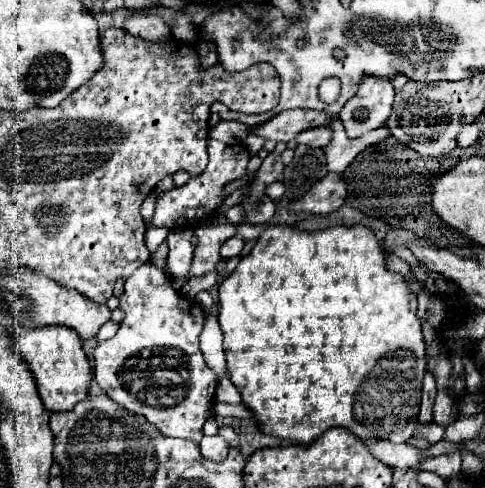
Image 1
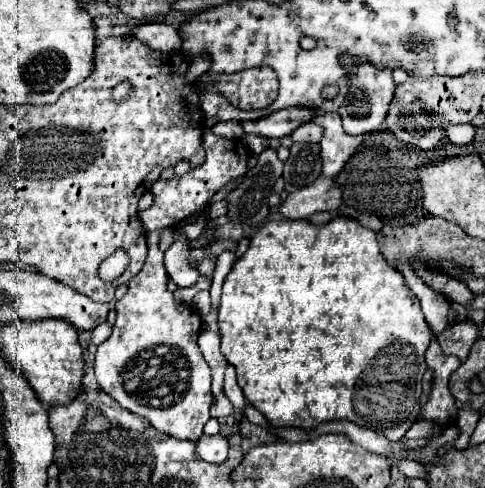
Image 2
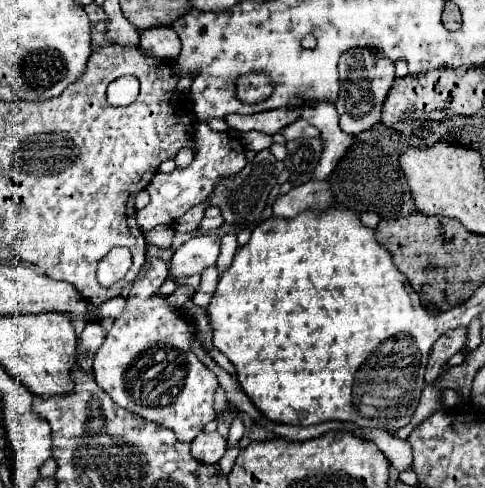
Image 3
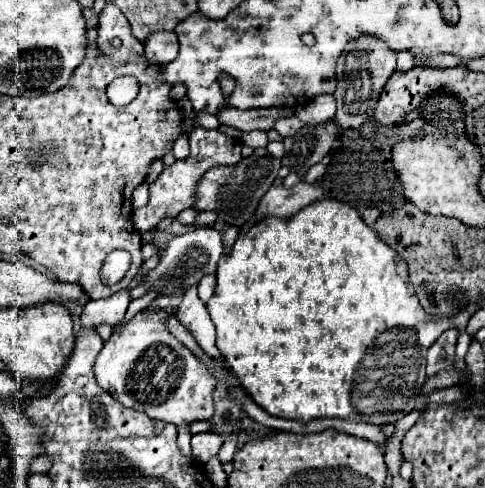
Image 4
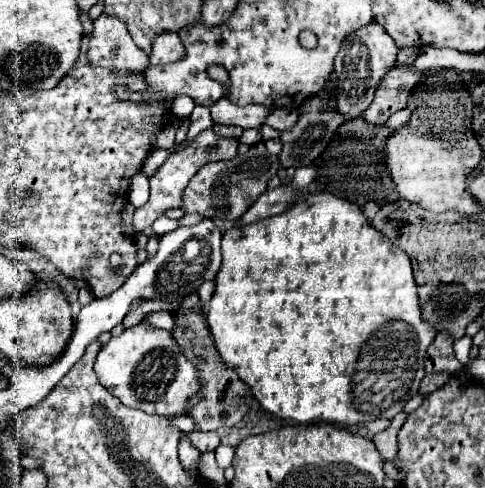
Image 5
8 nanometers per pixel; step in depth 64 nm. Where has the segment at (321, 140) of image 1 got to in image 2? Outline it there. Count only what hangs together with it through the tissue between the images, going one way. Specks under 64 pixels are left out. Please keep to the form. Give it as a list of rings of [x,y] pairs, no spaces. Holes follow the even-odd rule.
[[[308,122],[308,124],[302,124],[294,134],[292,134],[292,140],[294,142],[306,142],[306,144],[316,144],[320,142],[324,136],[324,128],[318,126],[316,122]]]

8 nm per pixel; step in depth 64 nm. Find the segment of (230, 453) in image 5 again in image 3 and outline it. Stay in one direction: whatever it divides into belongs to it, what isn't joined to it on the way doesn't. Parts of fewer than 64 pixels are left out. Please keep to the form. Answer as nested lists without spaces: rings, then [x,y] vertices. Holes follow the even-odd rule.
[[[236,416],[234,418],[234,422],[232,422],[232,426],[230,426],[230,436],[228,436],[228,448],[232,448],[240,438],[244,436],[244,424],[242,420],[240,420],[240,416]]]

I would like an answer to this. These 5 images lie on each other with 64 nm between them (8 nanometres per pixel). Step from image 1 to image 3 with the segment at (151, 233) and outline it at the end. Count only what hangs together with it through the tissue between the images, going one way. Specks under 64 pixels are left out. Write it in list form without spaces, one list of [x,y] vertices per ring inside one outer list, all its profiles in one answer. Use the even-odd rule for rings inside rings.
[[[154,258],[146,264],[148,272],[132,282],[124,312],[114,320],[114,326],[94,356],[94,378],[120,408],[170,428],[180,442],[190,442],[216,418],[212,402],[218,378],[192,352],[192,342],[196,340],[192,322],[160,294],[160,286],[168,278],[166,262]]]

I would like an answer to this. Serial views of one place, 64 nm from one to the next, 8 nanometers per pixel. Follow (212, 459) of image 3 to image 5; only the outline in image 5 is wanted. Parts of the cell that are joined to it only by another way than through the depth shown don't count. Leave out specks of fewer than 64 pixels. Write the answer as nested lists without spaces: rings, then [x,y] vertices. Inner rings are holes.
[[[198,430],[198,432],[188,434],[188,438],[190,438],[190,442],[194,444],[194,448],[198,452],[214,452],[216,446],[220,444],[218,432],[202,432],[202,430]]]

